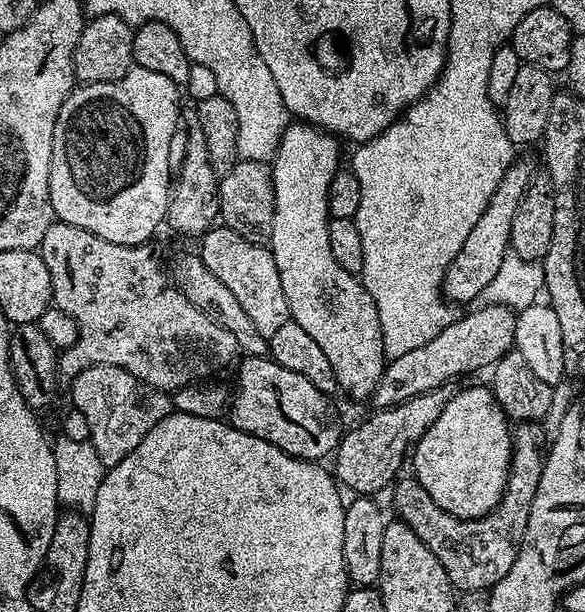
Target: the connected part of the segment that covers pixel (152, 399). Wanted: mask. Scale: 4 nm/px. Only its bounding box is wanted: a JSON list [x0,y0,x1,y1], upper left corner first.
[69,364,172,467]

